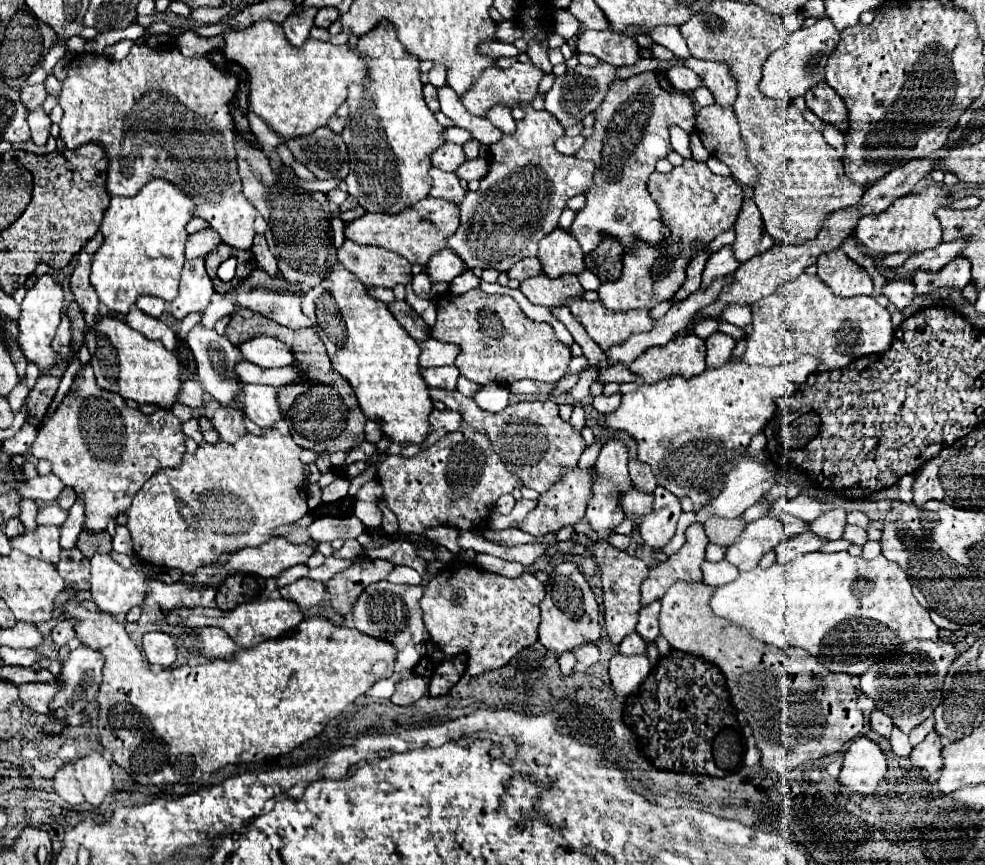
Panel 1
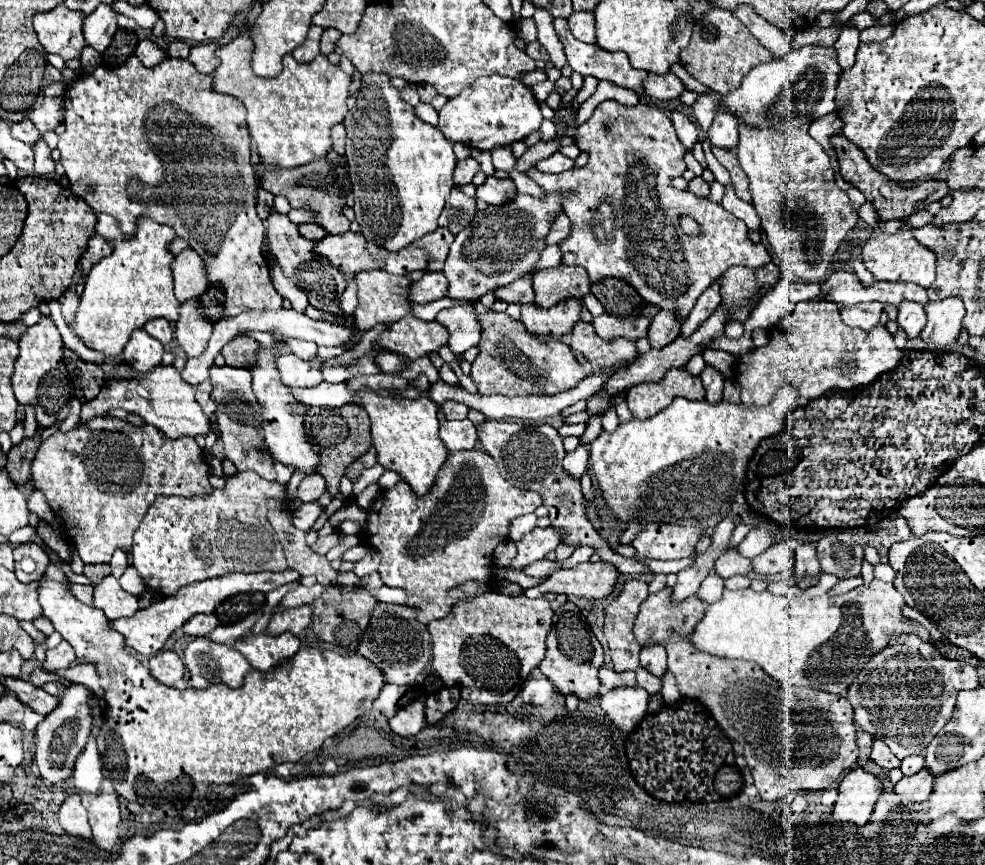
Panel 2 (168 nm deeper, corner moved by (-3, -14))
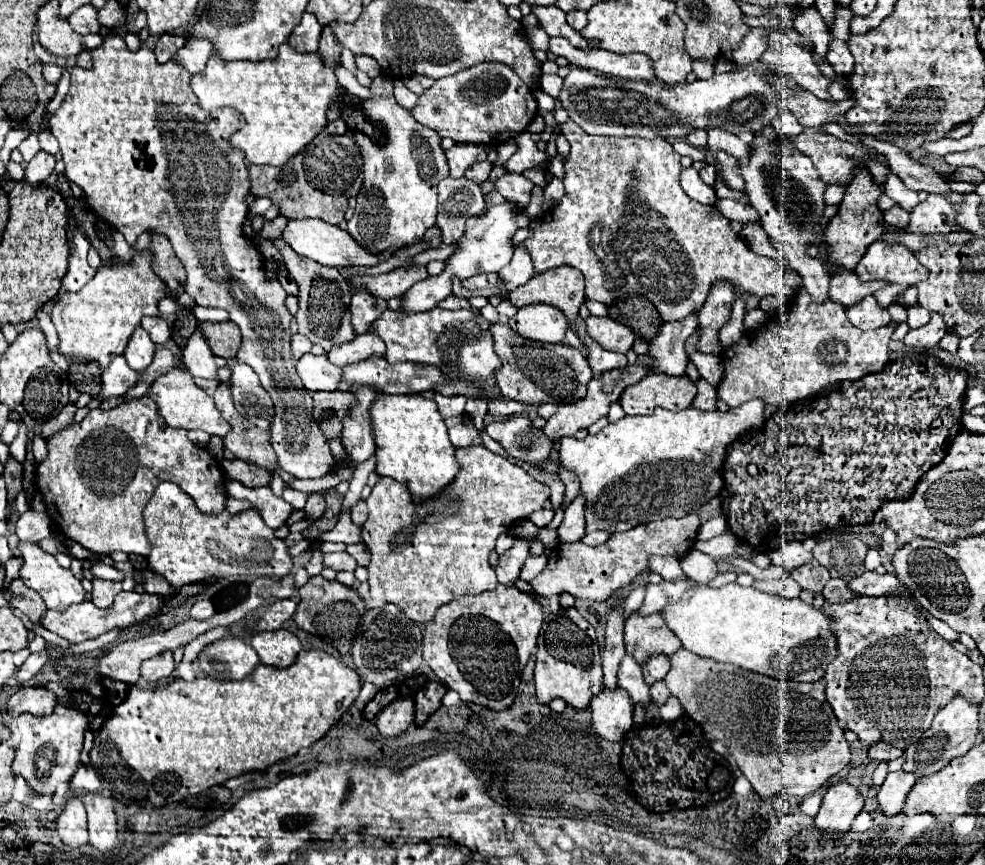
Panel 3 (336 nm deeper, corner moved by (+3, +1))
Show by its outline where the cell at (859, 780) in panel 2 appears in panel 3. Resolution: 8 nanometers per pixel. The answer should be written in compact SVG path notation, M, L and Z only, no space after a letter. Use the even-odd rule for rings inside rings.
M847 781L831 785L823 797L815 825L825 837L839 839L843 831L851 829L855 815L863 809L863 797L857 787Z

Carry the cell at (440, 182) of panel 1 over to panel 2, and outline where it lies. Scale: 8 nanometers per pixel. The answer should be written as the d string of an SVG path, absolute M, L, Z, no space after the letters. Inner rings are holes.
M453 188L445 200L445 208L439 218L439 226L449 228L453 234L467 228L471 218L477 212L477 198L465 196L459 188Z

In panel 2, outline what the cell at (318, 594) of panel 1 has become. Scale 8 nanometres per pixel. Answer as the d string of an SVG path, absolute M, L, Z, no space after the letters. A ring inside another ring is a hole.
M299 606L299 608L291 608L291 610L285 610L285 612L273 614L271 620L269 620L267 632L271 636L279 636L283 632L299 634L309 624L311 624L311 608L309 606Z

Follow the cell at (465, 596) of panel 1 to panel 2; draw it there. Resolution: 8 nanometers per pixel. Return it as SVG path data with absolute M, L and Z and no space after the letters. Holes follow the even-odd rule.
M489 592L485 596L473 598L471 602L459 602L453 612L445 618L433 620L427 628L431 634L433 650L433 672L445 682L445 686L459 686L461 698L473 706L489 704L509 704L521 690L529 672L545 658L545 638L551 630L553 610L547 598L539 596L535 600L521 596L505 596L499 592Z

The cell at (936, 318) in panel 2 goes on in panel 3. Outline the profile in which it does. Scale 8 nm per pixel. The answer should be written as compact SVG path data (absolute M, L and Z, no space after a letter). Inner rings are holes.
M931 313L931 319L927 325L919 327L919 329L911 329L903 343L909 347L933 347L941 341L941 337L945 335L945 321L941 313Z

